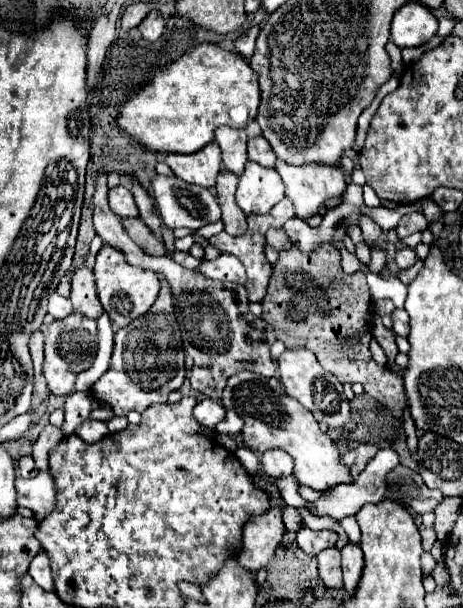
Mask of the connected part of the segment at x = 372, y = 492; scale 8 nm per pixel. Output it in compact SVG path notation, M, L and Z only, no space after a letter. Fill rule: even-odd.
M380 449L378 455L366 465L366 471L358 475L358 479L352 485L342 485L334 487L334 491L328 491L326 495L320 495L316 501L310 505L310 513L316 517L334 517L334 519L344 519L350 515L356 515L360 507L366 503L380 503L386 493L386 475L398 465L398 455L394 449Z

